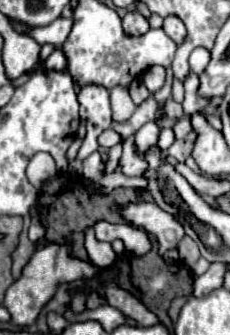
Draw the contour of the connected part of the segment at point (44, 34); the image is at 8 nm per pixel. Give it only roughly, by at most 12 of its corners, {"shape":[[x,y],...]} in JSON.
{"shape":[[59,17],[51,25],[27,31],[39,45],[63,45],[73,18]]}

